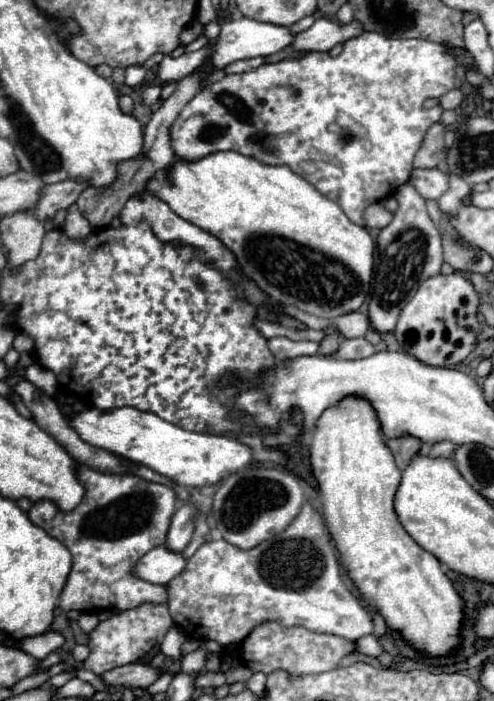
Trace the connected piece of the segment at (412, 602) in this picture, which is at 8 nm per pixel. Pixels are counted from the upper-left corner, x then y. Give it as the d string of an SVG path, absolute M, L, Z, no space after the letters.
M347 397L335 407L327 409L311 433L311 469L319 483L319 501L331 539L341 555L347 575L357 585L361 597L383 615L387 627L401 635L415 651L425 657L451 657L461 647L461 627L465 617L465 601L445 575L437 557L421 549L413 537L403 529L393 509L393 499L401 483L391 451L379 431L375 411L369 401Z

